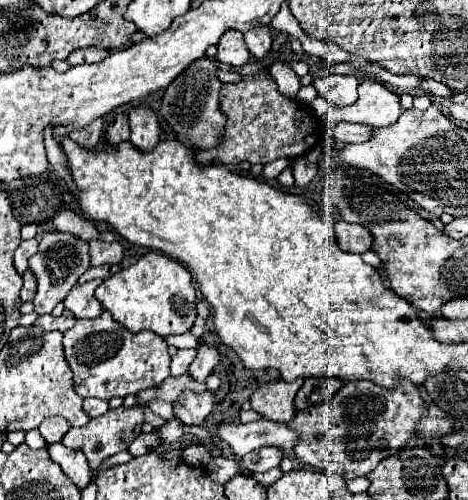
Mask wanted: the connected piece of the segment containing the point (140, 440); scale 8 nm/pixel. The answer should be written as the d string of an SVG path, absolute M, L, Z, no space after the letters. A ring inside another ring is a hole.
M139 434L135 438L135 442L129 446L129 452L133 456L141 456L141 454L153 452L159 444L161 444L161 438L157 434Z

